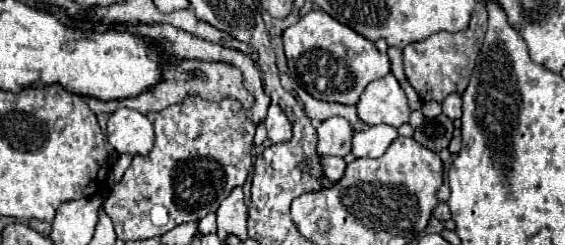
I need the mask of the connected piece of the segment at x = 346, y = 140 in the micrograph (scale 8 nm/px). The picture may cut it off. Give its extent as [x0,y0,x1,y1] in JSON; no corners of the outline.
[317,117,353,157]

